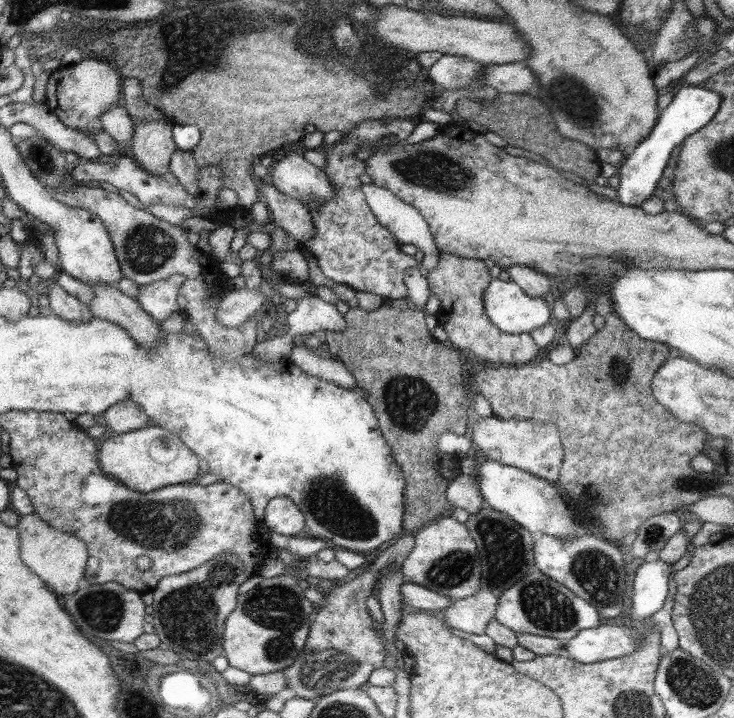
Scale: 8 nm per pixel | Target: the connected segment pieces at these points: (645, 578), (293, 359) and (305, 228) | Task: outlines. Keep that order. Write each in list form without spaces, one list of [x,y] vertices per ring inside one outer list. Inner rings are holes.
[[[662,560],[643,563],[637,570],[632,592],[630,620],[638,627],[664,606],[668,594],[668,581],[672,564]]]
[[[292,345],[289,361],[293,366],[298,365],[304,372],[334,383],[346,390],[357,389],[357,384],[352,372],[336,358],[326,359],[308,349],[306,345]]]
[[[269,179],[264,180],[259,192],[266,198],[270,221],[274,222],[275,226],[281,226],[301,244],[314,235],[312,216],[302,201],[282,193]]]

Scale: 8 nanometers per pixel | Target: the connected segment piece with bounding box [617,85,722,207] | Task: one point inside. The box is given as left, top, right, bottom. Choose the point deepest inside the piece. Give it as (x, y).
(693, 107)

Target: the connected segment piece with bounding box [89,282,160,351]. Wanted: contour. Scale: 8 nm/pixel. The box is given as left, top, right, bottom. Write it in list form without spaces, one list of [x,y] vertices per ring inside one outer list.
[[[104,282],[95,285],[89,309],[93,317],[124,328],[138,345],[146,347],[148,351],[154,349],[156,341],[160,339],[157,332],[160,326],[138,304],[138,301],[112,285]]]

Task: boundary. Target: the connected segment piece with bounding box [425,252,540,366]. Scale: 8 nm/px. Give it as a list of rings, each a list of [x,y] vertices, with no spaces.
[[[448,252],[440,253],[436,267],[431,272],[425,272],[429,283],[430,293],[434,294],[440,301],[439,312],[436,314],[439,326],[448,334],[448,342],[457,349],[470,350],[472,354],[479,356],[487,361],[490,365],[510,364],[512,366],[520,366],[521,364],[531,363],[536,358],[540,347],[534,342],[529,333],[523,334],[507,334],[499,330],[487,316],[484,309],[484,298],[487,287],[493,282],[489,269],[485,266],[485,262],[476,259],[462,258],[456,254]]]

